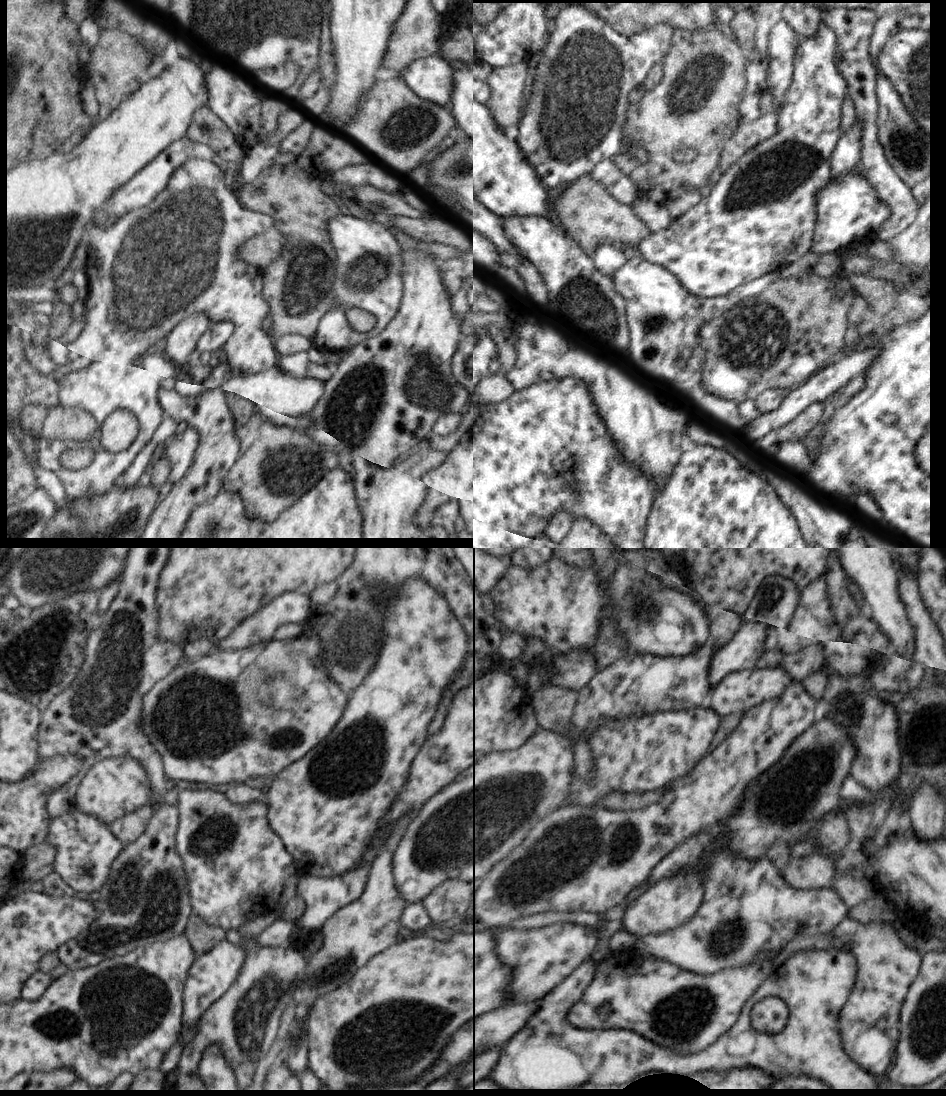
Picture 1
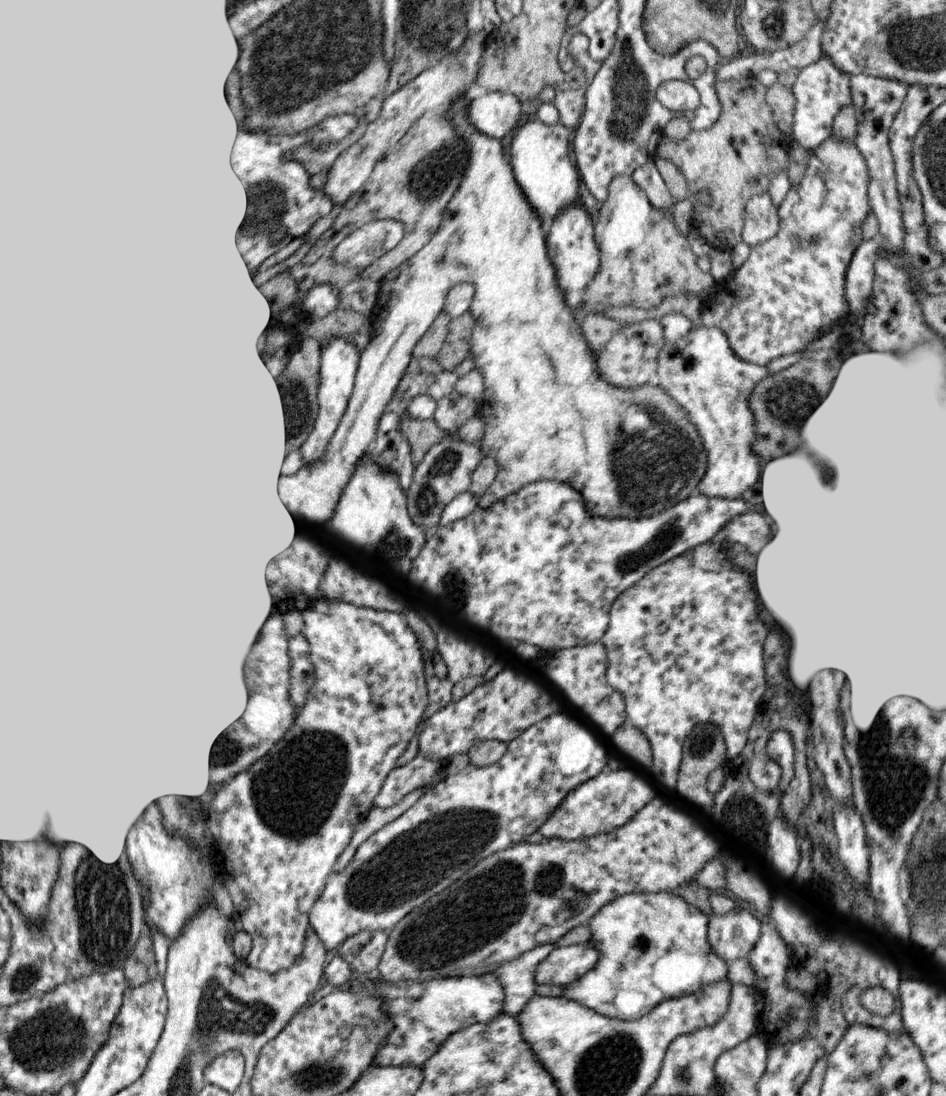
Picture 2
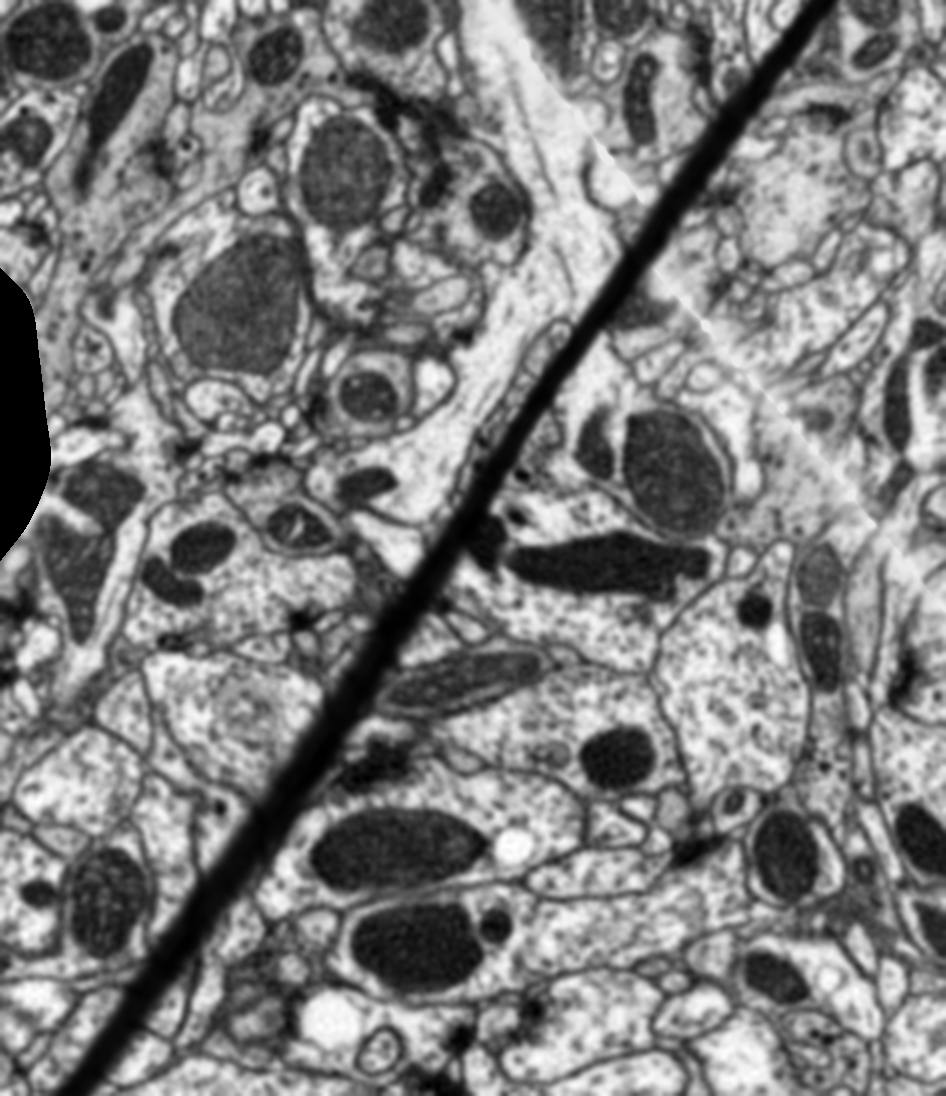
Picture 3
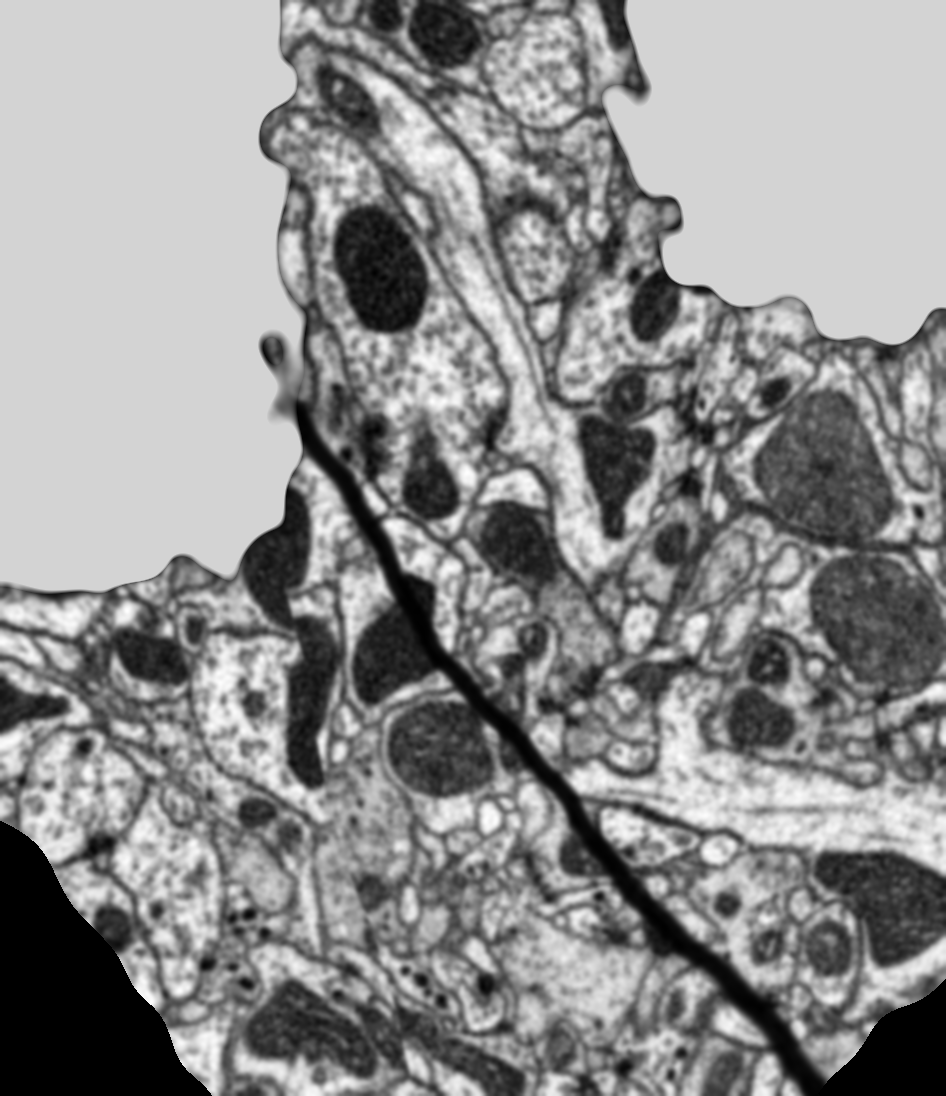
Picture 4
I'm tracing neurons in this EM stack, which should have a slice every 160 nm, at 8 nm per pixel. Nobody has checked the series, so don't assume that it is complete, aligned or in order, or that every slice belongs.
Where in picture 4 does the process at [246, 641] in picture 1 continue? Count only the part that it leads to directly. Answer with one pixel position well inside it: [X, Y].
[545, 318]

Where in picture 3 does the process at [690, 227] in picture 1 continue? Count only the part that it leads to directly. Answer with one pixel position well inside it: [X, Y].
[805, 320]

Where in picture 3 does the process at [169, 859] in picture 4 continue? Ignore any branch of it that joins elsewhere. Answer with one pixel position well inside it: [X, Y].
[930, 692]

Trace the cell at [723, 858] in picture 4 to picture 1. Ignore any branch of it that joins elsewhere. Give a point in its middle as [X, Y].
[430, 79]

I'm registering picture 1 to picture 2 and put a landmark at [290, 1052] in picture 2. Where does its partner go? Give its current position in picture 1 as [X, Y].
[362, 1009]

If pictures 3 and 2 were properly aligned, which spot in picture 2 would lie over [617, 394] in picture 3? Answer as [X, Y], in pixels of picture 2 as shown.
[587, 367]

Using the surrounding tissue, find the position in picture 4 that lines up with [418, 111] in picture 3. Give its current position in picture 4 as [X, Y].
[897, 725]

